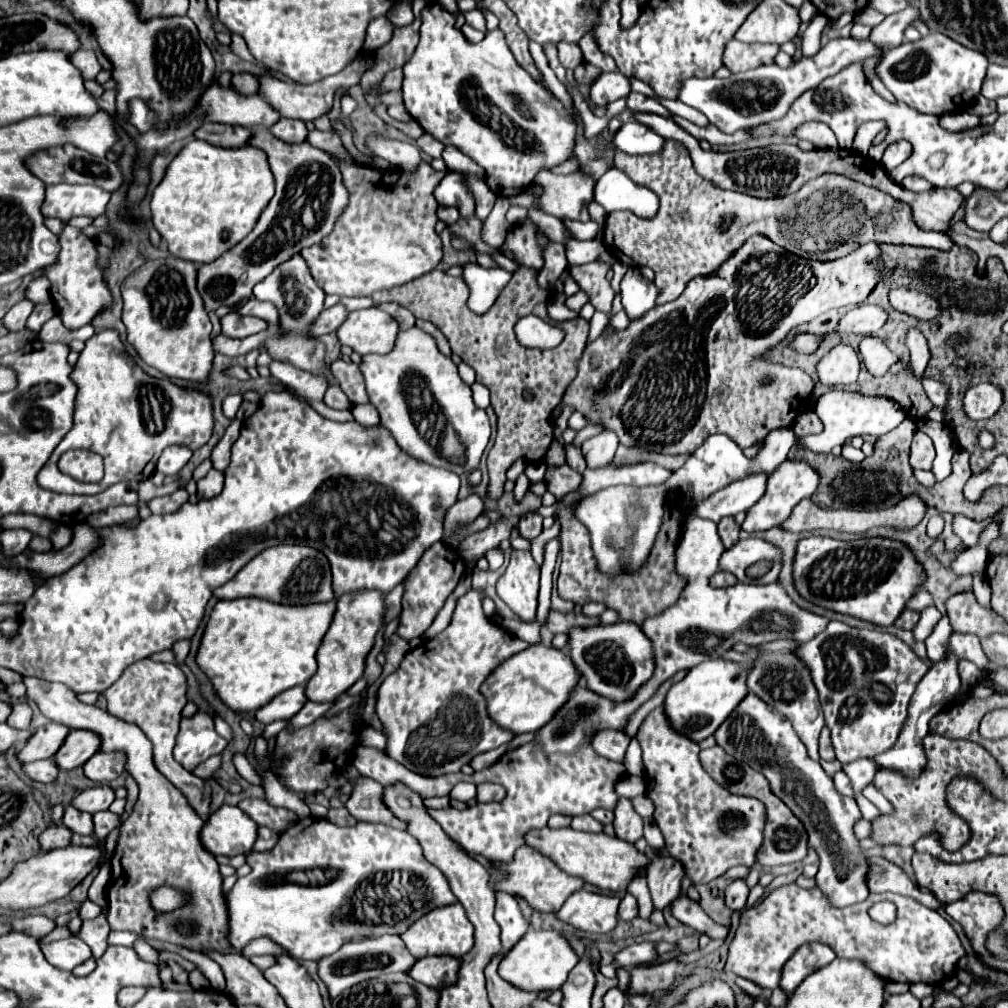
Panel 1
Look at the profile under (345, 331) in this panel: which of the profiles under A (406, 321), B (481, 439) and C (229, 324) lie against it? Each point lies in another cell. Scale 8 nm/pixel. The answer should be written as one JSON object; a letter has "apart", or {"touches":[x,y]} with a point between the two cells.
{"A":{"touches":[391,316]},"B":{"touches":[387,352]},"C":"apart"}

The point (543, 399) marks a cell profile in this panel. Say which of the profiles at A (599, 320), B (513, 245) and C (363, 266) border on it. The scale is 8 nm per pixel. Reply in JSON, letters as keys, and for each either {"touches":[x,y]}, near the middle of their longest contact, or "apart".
{"A":{"touches":[588,332]},"B":{"touches":[528,266]},"C":{"touches":[404,283]}}

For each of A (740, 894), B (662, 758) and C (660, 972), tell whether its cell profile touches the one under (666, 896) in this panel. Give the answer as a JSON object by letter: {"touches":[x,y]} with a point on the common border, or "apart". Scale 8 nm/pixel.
{"A":"apart","B":{"touches":[679,861]},"C":"apart"}

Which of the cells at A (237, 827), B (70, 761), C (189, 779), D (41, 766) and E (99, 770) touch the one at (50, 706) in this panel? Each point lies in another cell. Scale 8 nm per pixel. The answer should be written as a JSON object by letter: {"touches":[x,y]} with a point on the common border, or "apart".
{"A":{"touches":[203,842]},"B":{"touches":[91,731]},"C":{"touches":[154,765]},"D":"apart","E":{"touches":[117,750]}}

